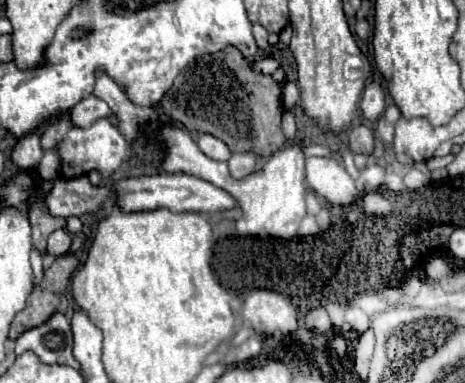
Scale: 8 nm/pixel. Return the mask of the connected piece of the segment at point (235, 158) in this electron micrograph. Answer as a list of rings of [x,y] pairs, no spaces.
[[[252,152],[246,154],[232,154],[232,158],[228,160],[228,168],[230,168],[230,176],[232,178],[244,178],[248,174],[254,172],[256,168],[256,156]]]

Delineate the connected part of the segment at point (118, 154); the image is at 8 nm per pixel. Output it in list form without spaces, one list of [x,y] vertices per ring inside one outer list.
[[[68,114],[56,118],[50,122],[42,136],[42,148],[58,148],[62,156],[62,166],[60,166],[60,176],[62,178],[76,178],[82,174],[88,174],[90,170],[98,170],[104,178],[108,178],[122,162],[124,158],[134,158],[134,150],[130,142],[118,132],[118,128],[110,120],[98,120],[90,128],[78,128],[70,122]]]

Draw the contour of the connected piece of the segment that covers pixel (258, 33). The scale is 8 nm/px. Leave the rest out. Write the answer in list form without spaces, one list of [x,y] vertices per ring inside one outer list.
[[[254,24],[252,26],[252,32],[254,32],[254,40],[256,40],[258,48],[260,50],[268,50],[270,46],[268,46],[268,32],[266,32],[266,28],[260,26],[260,24]]]

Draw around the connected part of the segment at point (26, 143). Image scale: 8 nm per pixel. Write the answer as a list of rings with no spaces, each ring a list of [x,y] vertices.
[[[28,134],[20,138],[16,148],[12,150],[12,162],[20,170],[36,170],[42,158],[42,148],[40,148],[40,136],[38,134]]]

